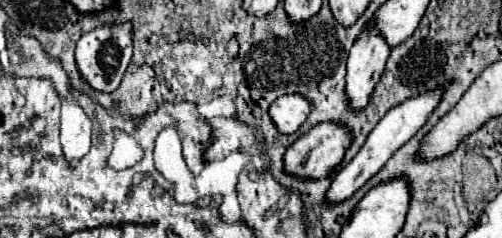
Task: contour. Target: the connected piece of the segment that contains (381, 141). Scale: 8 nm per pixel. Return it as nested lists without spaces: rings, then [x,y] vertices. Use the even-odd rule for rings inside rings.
[[[441,87],[435,89],[435,91],[427,91],[415,99],[407,99],[403,103],[399,103],[397,107],[393,107],[379,123],[377,127],[369,133],[365,145],[361,147],[361,151],[343,167],[339,169],[333,179],[331,179],[331,185],[325,193],[325,199],[327,203],[343,203],[343,199],[351,199],[351,195],[355,195],[355,191],[359,191],[359,187],[363,187],[389,159],[391,155],[401,147],[405,145],[427,121],[427,117],[431,115],[431,111],[437,107],[441,99]]]

